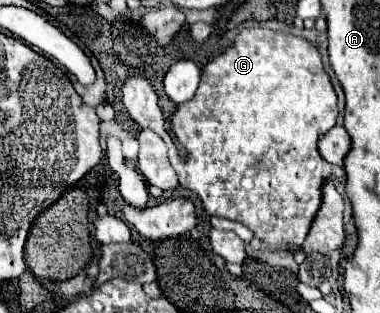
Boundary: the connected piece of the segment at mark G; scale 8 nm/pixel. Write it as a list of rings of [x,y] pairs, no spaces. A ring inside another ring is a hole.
[[[245,28],[235,38],[231,48],[227,48],[221,56],[217,56],[215,60],[211,60],[203,68],[201,84],[199,84],[199,90],[197,90],[195,98],[181,104],[181,106],[177,106],[177,112],[171,120],[173,134],[177,136],[177,142],[187,150],[187,156],[185,156],[183,162],[173,162],[173,168],[179,176],[179,186],[183,186],[183,188],[191,190],[193,194],[197,194],[197,198],[201,200],[201,206],[207,214],[237,220],[237,222],[249,226],[255,232],[255,236],[259,240],[267,242],[267,244],[273,244],[273,246],[281,246],[281,244],[301,246],[307,232],[309,232],[309,226],[311,226],[311,222],[313,222],[313,218],[319,210],[323,182],[327,178],[345,178],[345,170],[341,166],[333,166],[333,164],[321,160],[321,156],[317,152],[319,136],[329,132],[335,126],[335,120],[337,120],[337,94],[333,90],[329,74],[323,68],[317,44],[313,44],[305,38],[299,38],[299,36],[289,36],[285,32],[275,32],[275,30],[267,30],[267,28]]]

